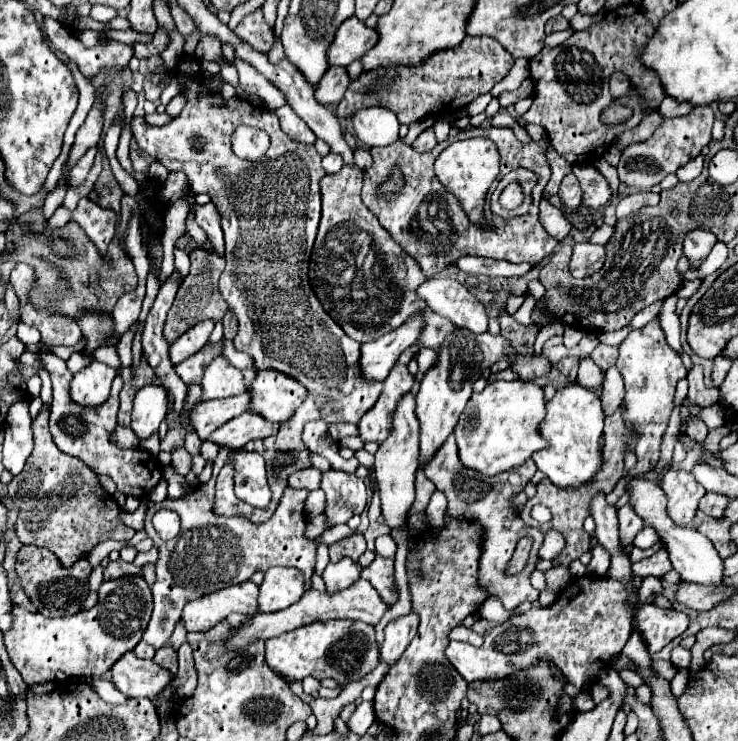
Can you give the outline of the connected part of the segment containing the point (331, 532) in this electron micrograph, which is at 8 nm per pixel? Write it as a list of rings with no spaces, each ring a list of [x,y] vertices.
[[[338,524],[331,529],[325,531],[321,537],[316,539],[317,543],[325,543],[331,545],[340,539],[343,539],[349,535],[354,534],[355,531],[350,529],[347,524]]]

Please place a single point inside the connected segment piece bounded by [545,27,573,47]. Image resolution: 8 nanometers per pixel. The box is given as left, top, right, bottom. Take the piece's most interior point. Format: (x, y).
(552, 39)

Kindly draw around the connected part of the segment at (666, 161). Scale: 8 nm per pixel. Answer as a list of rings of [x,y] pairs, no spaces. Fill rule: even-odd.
[[[699,105],[685,117],[665,119],[651,139],[647,139],[645,143],[633,143],[623,149],[621,161],[617,165],[621,183],[637,187],[641,191],[649,191],[653,185],[661,183],[665,175],[675,173],[681,165],[685,165],[687,161],[691,161],[701,153],[701,149],[711,141],[711,127],[713,127],[713,111],[709,105]]]

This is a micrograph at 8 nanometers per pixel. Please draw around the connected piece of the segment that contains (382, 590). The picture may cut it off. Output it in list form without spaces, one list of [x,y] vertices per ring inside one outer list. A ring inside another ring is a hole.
[[[375,557],[375,561],[361,571],[361,577],[365,577],[381,595],[385,603],[395,603],[397,601],[397,589],[393,585],[393,559],[383,559]]]

